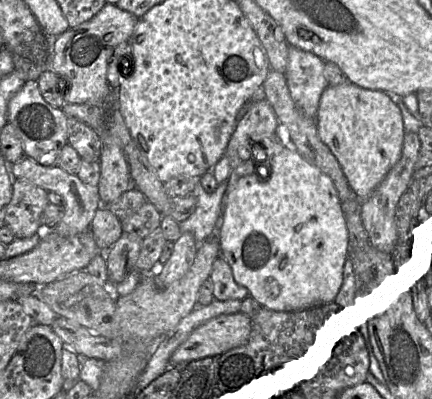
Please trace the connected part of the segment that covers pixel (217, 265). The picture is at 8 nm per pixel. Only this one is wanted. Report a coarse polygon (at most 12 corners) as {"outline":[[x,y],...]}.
{"outline":[[221,254],[210,278],[215,299],[244,300],[249,290],[235,281]]}

